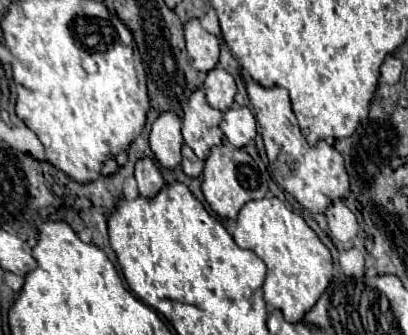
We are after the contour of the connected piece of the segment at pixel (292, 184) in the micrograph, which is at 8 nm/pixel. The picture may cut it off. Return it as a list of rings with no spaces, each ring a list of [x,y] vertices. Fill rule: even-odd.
[[[245,79],[245,87],[255,109],[257,123],[261,125],[261,137],[273,179],[313,213],[323,213],[333,199],[343,199],[349,193],[349,177],[341,153],[325,141],[317,141],[315,145],[305,141],[297,127],[297,119],[289,103],[289,93],[283,87],[263,87],[253,79]]]

